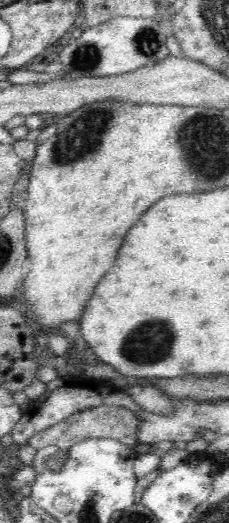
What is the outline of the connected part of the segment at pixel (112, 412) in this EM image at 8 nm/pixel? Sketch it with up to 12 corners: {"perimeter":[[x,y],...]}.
{"perimeter":[[119,406],[78,411],[33,434],[28,444],[69,448],[112,437],[136,446],[139,418]]}

